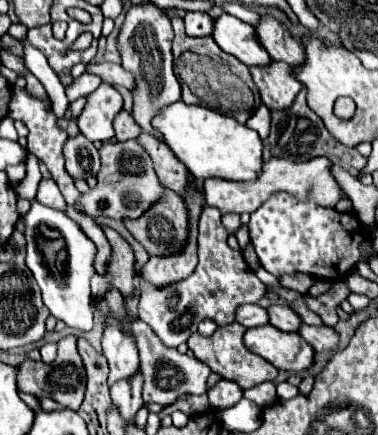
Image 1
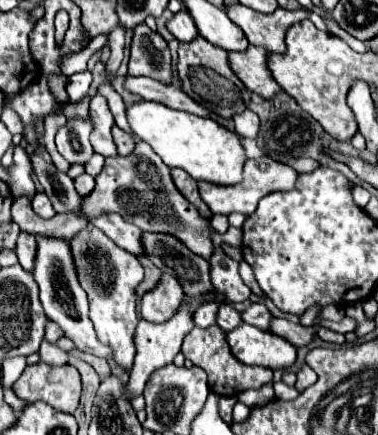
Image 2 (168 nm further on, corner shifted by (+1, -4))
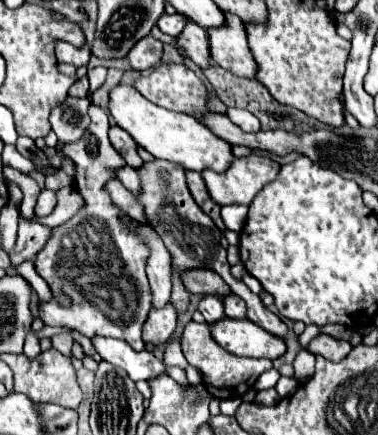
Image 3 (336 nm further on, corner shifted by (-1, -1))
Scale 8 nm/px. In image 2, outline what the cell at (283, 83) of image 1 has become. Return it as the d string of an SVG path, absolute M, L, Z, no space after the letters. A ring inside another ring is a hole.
M249 45L241 53L229 53L229 67L243 81L249 91L259 93L261 97L273 97L281 87L271 79L267 67L267 51L255 45Z

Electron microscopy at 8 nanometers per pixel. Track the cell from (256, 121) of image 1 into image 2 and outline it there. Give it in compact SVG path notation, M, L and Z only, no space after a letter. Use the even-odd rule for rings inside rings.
M245 109L243 113L233 115L233 123L235 123L235 131L241 137L251 137L251 139L257 137L257 131L259 131L259 125L261 125L259 117L249 109Z

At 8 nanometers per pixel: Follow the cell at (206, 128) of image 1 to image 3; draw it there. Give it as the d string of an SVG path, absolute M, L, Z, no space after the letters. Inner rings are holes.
M119 84L111 90L109 114L115 118L117 126L121 126L125 132L129 132L133 136L133 140L139 146L143 146L151 156L181 164L185 170L195 170L195 172L213 170L217 174L223 174L235 160L231 144L221 140L219 136L215 136L197 118L157 106L151 100L147 100L145 96L141 96L133 86Z

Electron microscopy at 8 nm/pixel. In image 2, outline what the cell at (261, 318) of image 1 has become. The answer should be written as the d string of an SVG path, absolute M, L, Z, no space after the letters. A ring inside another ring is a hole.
M223 303L223 305L219 305L219 309L217 309L217 325L223 329L223 331L231 331L231 329L235 329L237 325L241 325L243 321L241 321L241 315L239 315L239 311L235 311L231 305L227 305L227 303Z

